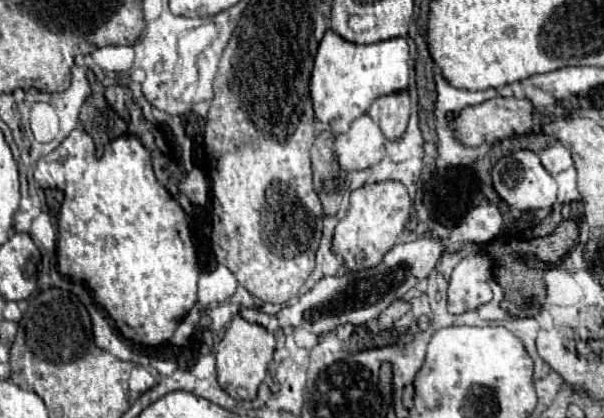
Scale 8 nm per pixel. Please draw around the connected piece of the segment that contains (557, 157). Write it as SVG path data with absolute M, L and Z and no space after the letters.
M559 143L551 145L551 147L535 153L535 155L541 159L541 165L553 175L553 179L555 179L557 173L561 173L561 171L565 171L565 169L569 169L573 165L571 153Z

